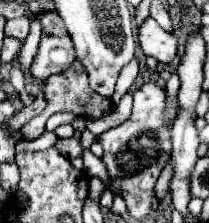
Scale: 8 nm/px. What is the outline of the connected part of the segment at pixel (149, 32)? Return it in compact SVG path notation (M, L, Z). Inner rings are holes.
M147 18L139 26L139 44L145 56L157 58L157 62L169 64L177 56L177 40L173 34L165 32L153 18Z

